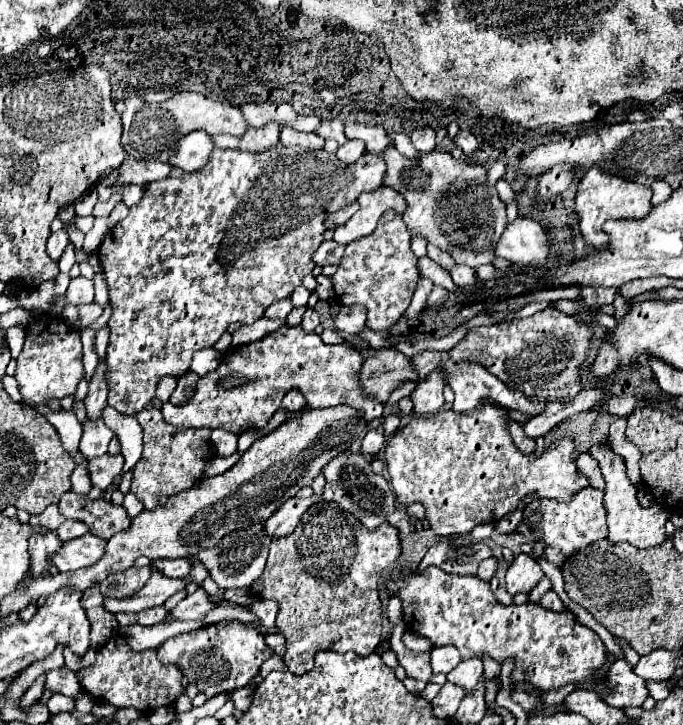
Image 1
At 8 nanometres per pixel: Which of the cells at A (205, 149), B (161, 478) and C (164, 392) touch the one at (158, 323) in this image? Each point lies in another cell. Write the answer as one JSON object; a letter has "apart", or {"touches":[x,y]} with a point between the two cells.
{"A":{"touches":[200,168]},"B":{"touches":[143,408]},"C":{"touches":[160,380]}}

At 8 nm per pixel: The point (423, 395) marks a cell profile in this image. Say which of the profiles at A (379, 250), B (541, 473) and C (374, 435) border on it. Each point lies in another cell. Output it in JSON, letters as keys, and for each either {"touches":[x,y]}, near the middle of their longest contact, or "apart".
{"A":"apart","B":{"touches":[428,414]},"C":"apart"}

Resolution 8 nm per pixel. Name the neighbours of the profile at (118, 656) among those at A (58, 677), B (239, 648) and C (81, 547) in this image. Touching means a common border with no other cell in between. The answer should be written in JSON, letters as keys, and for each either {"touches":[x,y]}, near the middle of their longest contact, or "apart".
{"A":{"touches":[78,682]},"B":{"touches":[169,663]},"C":"apart"}

